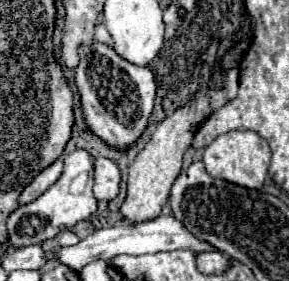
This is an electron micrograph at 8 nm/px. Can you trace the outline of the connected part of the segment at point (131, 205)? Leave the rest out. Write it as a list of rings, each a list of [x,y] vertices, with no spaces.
[[[187,104],[187,106],[179,108],[179,110],[175,110],[171,116],[167,116],[157,126],[151,140],[145,144],[145,148],[129,164],[127,198],[119,208],[121,216],[127,222],[131,222],[131,224],[147,222],[147,220],[153,220],[153,218],[157,218],[161,214],[161,208],[169,198],[171,186],[173,186],[175,178],[181,172],[183,154],[191,146],[191,140],[193,140],[193,128],[191,126],[193,126],[193,114],[191,114],[191,106]]]

